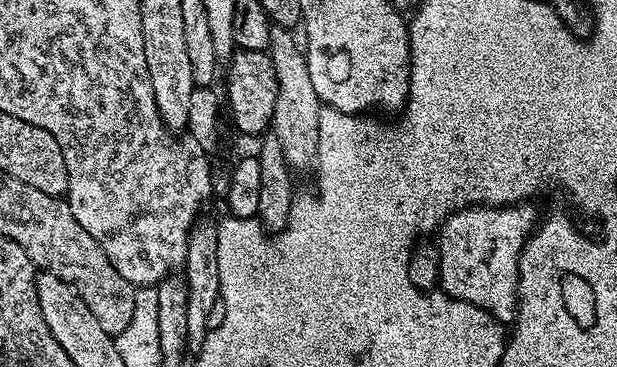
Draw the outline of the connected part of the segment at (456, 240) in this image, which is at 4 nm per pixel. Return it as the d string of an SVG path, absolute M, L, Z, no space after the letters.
M519 203L517 205L511 205L509 207L480 207L477 205L471 205L464 208L462 211L453 211L452 214L443 222L443 229L441 229L441 238L436 242L438 249L438 281L441 290L446 290L451 300L457 301L459 304L466 304L468 306L479 306L485 308L488 312L492 312L492 253L514 253L514 260L516 260L516 247L521 251L524 249L524 245L529 241L528 232L528 219L526 203Z

